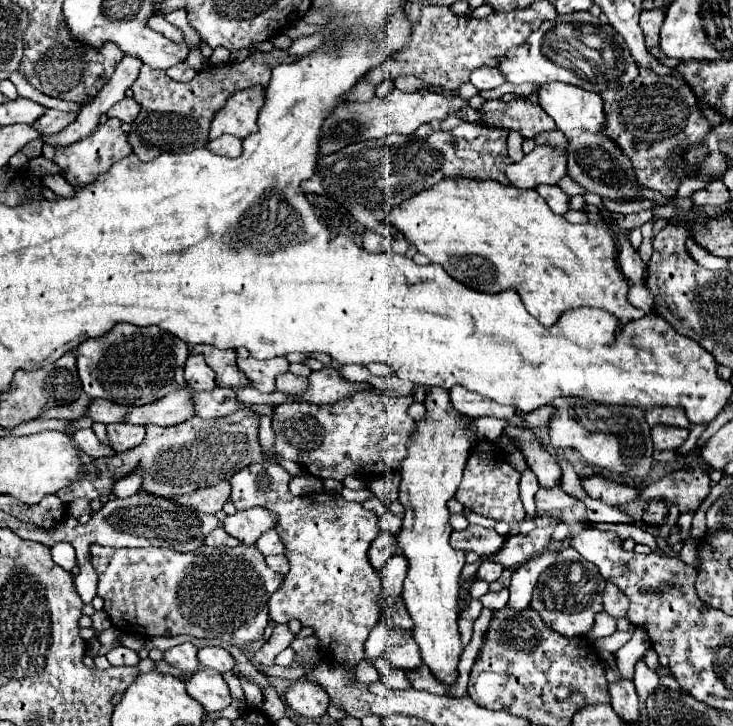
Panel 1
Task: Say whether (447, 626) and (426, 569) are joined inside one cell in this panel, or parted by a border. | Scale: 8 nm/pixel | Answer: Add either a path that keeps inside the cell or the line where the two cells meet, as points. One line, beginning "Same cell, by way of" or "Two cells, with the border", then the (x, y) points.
Same cell, by way of (431, 598)

